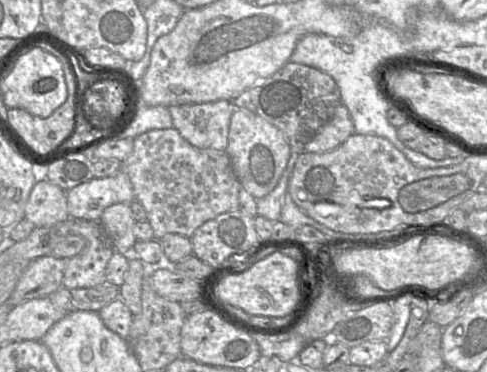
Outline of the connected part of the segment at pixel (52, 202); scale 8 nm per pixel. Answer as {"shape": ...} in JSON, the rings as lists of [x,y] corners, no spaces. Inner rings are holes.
{"shape":[[[39,179],[26,203],[24,219],[34,227],[48,227],[68,218],[66,192],[46,179]]]}

